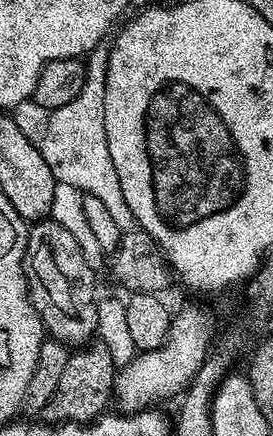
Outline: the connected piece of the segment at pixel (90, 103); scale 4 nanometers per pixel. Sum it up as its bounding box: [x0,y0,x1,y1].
[39,33,136,231]

